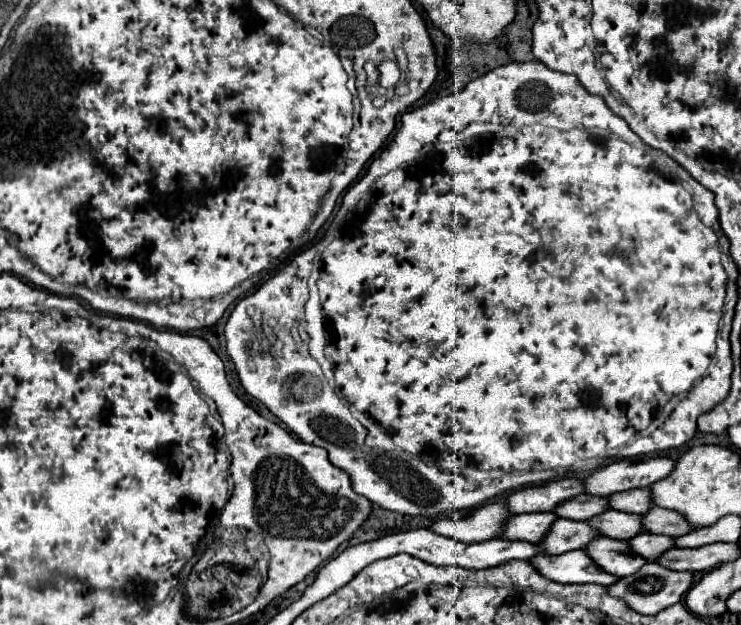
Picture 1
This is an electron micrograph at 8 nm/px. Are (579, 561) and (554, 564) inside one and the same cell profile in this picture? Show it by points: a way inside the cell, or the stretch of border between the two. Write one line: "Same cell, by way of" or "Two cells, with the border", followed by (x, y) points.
Same cell, by way of (566, 561)

